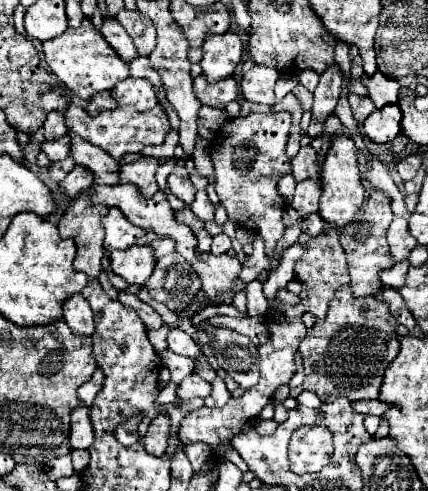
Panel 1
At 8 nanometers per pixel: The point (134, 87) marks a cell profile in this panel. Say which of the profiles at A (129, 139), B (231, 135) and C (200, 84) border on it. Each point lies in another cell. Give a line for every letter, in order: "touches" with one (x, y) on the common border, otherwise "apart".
A: touches (137, 110)
B: apart
C: apart

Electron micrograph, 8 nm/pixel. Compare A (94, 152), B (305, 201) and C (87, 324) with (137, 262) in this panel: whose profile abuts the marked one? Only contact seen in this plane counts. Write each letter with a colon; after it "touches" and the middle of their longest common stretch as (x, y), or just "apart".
A: apart
B: apart
C: apart

